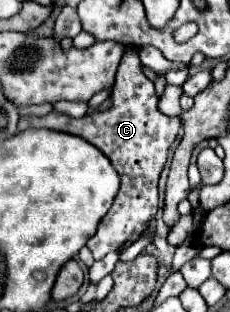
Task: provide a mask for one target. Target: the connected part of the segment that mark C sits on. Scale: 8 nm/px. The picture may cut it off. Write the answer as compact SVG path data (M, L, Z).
M127 50L123 54L111 100L113 100L113 106L109 110L91 112L79 120L59 112L51 112L43 118L27 116L19 120L19 130L49 128L49 130L81 136L83 140L97 146L111 160L113 168L119 172L121 188L119 188L119 194L115 196L111 212L103 216L95 236L87 240L87 246L93 252L95 260L101 260L105 254L113 250L125 250L127 246L131 246L141 236L147 222L157 214L159 174L167 162L167 150L175 142L179 126L181 126L181 118L165 116L159 112L157 108L159 96L155 94L153 82L143 74L143 66L141 66L137 50Z

